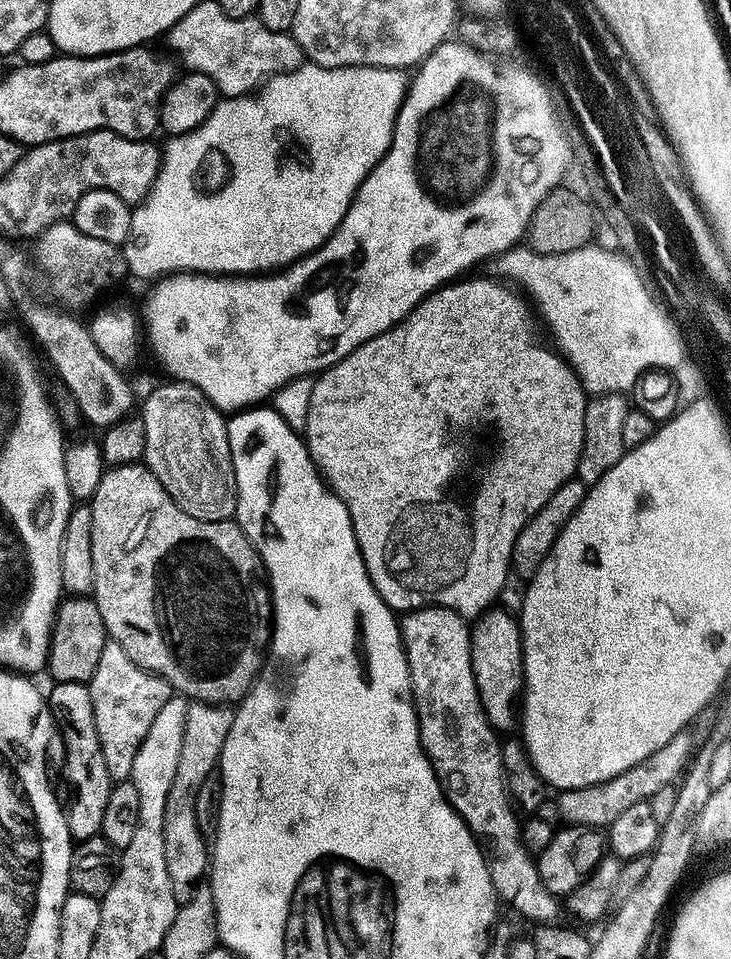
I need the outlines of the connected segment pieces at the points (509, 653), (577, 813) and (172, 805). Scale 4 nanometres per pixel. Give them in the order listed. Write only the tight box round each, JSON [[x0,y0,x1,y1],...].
[[471,606,526,734],[558,730,698,830],[164,702,235,902]]

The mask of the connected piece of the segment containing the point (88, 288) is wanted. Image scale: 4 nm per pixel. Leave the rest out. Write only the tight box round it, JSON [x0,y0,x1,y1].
[34,222,129,310]

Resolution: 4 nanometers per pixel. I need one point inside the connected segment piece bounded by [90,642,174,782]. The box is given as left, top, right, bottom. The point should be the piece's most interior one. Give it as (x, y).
(127, 700)

